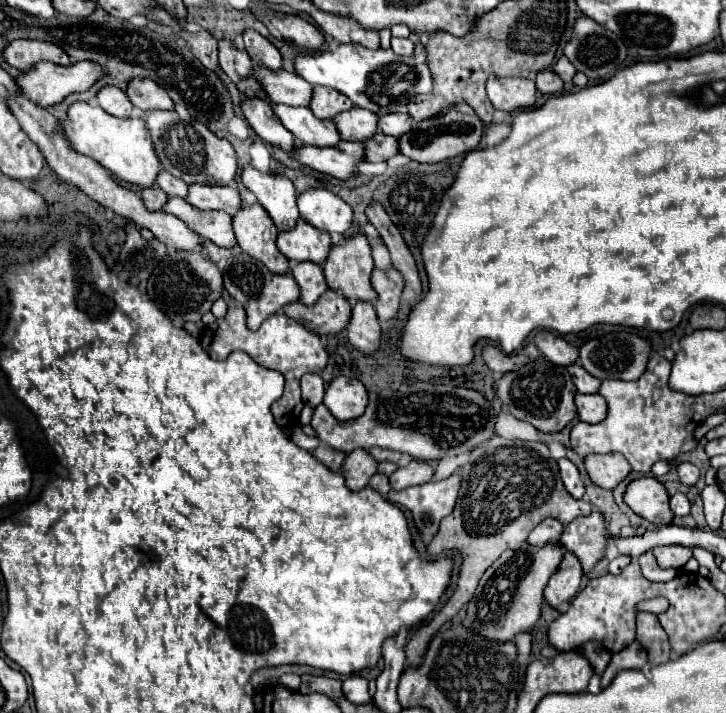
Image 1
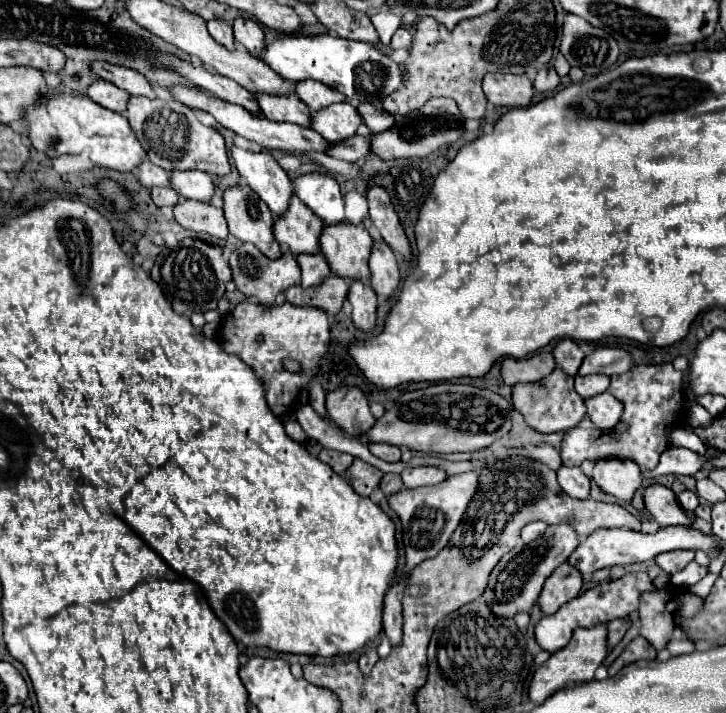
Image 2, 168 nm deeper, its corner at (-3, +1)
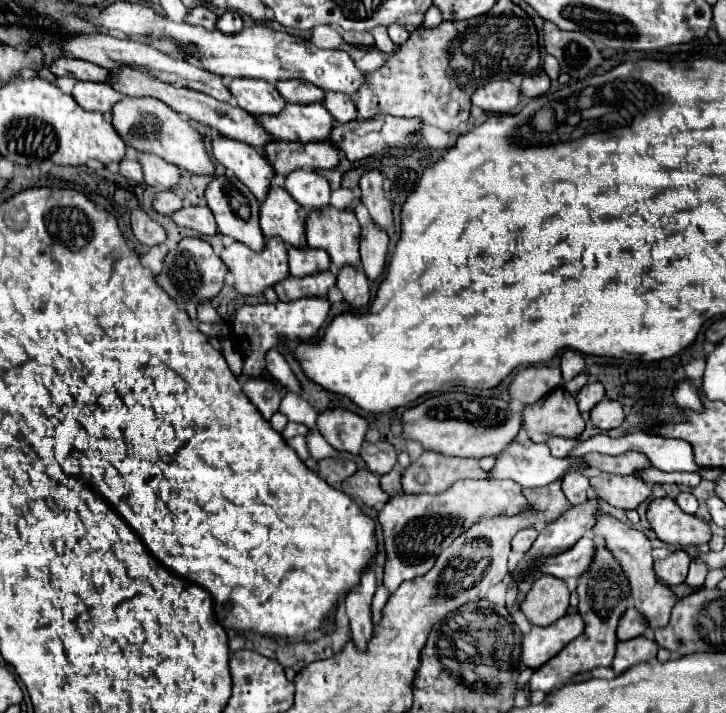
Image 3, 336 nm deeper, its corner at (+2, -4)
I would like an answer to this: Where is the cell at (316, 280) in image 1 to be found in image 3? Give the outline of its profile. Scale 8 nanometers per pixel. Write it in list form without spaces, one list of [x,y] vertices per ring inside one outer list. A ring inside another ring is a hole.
[[[290,248],[288,250],[288,262],[290,262],[290,276],[302,278],[306,274],[324,272],[330,266],[330,258],[324,250],[314,248]]]

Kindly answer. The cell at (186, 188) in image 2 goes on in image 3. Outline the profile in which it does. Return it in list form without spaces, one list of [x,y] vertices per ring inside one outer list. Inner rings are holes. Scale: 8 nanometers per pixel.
[[[140,154],[138,160],[144,168],[146,184],[156,190],[172,190],[180,182],[180,168],[174,164],[168,164],[166,160],[154,156],[154,154]]]

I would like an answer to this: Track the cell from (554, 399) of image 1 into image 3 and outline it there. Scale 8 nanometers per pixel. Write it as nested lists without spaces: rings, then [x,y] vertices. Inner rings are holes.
[[[562,386],[550,392],[550,396],[538,400],[538,404],[524,406],[522,418],[522,428],[532,442],[546,442],[552,436],[578,438],[584,430],[584,420],[576,400]]]

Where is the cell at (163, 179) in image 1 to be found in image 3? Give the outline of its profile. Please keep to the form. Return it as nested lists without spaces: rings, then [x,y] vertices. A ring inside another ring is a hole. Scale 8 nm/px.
[[[128,156],[128,158],[124,158],[124,160],[120,162],[120,174],[122,174],[124,178],[132,180],[132,182],[138,182],[138,184],[144,182],[142,164],[138,164],[138,160],[132,158],[132,156]]]

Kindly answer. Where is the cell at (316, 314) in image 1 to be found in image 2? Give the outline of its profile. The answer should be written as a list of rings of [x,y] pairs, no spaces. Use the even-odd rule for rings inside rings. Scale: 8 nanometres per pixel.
[[[331,275],[327,277],[323,283],[319,283],[317,287],[301,287],[301,285],[295,285],[295,287],[289,287],[283,291],[285,299],[293,305],[301,305],[301,307],[319,307],[331,315],[339,313],[341,311],[341,305],[343,305],[343,299],[347,297],[347,291],[349,291],[349,283],[347,279],[343,277],[337,277],[337,275]]]

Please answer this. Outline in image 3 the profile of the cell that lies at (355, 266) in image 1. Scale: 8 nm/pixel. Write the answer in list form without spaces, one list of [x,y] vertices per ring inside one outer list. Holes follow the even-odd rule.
[[[328,206],[318,212],[310,212],[306,220],[306,240],[310,248],[326,250],[332,264],[338,268],[360,266],[360,224],[352,210]]]

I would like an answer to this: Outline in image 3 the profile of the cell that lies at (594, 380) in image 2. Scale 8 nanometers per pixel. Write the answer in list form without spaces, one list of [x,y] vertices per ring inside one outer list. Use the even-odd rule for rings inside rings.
[[[590,382],[590,384],[586,384],[586,386],[576,394],[576,402],[578,402],[580,412],[592,410],[604,396],[606,396],[606,390],[604,390],[604,386],[602,386],[600,382]]]

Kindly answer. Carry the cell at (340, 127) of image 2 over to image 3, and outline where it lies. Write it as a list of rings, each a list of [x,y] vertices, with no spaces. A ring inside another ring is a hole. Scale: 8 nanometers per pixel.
[[[286,104],[286,108],[276,116],[258,116],[258,122],[276,140],[288,142],[324,142],[330,138],[334,128],[334,118],[326,112],[324,104]]]

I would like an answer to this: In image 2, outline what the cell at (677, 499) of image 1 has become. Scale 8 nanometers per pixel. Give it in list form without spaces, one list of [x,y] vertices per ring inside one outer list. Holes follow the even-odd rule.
[[[683,491],[677,495],[677,499],[685,511],[695,511],[695,507],[699,505],[699,497],[693,491]]]

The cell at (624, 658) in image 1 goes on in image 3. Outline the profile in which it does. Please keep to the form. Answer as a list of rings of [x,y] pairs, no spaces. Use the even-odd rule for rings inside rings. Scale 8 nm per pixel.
[[[638,636],[638,638],[626,640],[626,642],[618,642],[616,656],[612,662],[612,670],[616,674],[622,674],[634,664],[652,662],[652,660],[656,660],[656,652],[658,652],[656,642],[652,638],[646,638],[646,636]]]

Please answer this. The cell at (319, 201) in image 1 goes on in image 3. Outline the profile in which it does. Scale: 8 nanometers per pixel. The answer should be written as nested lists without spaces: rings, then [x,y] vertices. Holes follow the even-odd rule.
[[[294,170],[288,174],[286,190],[290,196],[310,212],[322,210],[330,204],[330,184],[324,176],[312,170]]]

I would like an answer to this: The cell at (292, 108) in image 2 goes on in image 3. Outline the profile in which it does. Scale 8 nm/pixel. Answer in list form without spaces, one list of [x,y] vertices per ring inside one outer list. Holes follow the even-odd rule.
[[[232,80],[228,88],[238,106],[252,116],[274,116],[286,106],[286,100],[282,100],[276,86],[266,84],[266,80]]]

